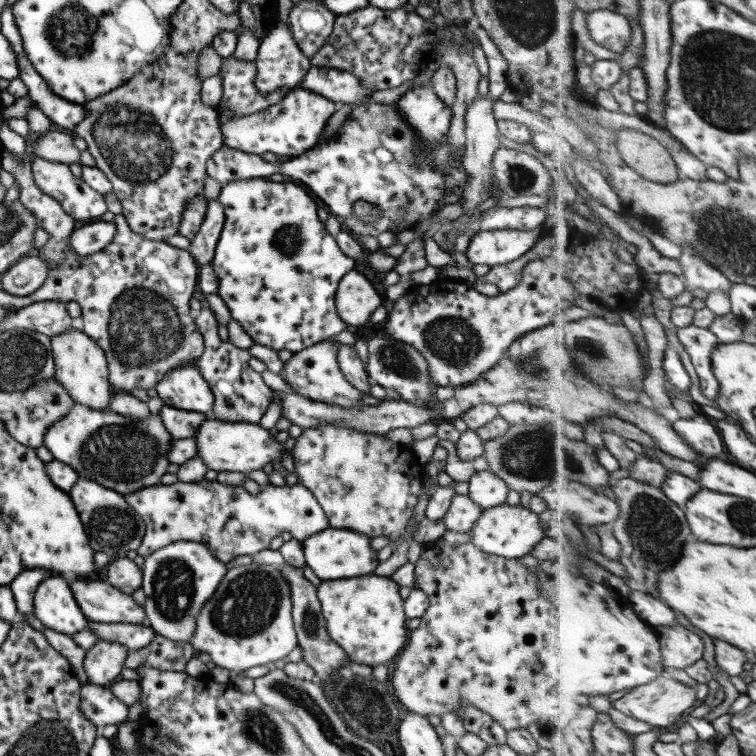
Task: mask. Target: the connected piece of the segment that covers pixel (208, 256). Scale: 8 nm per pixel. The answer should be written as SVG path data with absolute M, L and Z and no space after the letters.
M216 200L207 201L203 222L201 222L197 234L191 238L187 248L197 266L211 262L223 222L224 214L221 205Z

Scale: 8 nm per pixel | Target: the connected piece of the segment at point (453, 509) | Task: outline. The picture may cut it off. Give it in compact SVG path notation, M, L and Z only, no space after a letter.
M454 494L440 520L447 531L467 533L481 511L479 506L471 502L469 496Z

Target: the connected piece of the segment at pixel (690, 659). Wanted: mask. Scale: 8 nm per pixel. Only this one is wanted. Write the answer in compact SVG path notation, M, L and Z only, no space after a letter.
M680 624L655 628L661 642L663 667L686 671L705 654L705 644L701 636L687 630Z

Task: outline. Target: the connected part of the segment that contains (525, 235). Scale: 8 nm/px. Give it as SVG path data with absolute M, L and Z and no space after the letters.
M545 229L478 231L469 239L464 255L473 265L500 265L519 258L544 232Z

